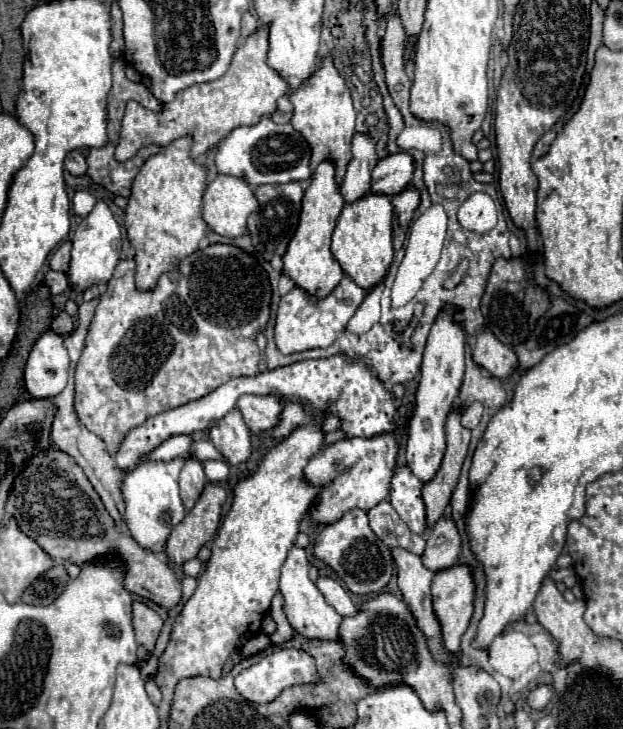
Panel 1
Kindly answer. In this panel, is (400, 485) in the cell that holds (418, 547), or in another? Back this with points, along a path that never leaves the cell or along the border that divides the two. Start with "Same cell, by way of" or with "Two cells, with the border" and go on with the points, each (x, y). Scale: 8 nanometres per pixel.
Two cells, with the border (387, 500), (394, 508), (394, 511), (398, 513), (400, 519), (408, 525), (408, 529), (412, 533), (426, 536)

